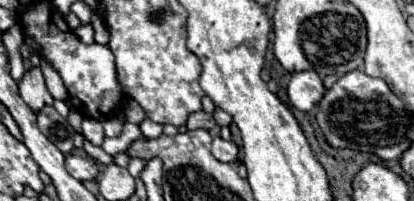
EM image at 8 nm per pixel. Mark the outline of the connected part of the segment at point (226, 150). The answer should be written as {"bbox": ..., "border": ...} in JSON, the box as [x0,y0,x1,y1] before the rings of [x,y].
{"bbox":[212,137,238,163],"border":[[[216,137],[212,143],[212,155],[222,163],[236,163],[238,147],[232,141],[224,141],[222,137]]]}

